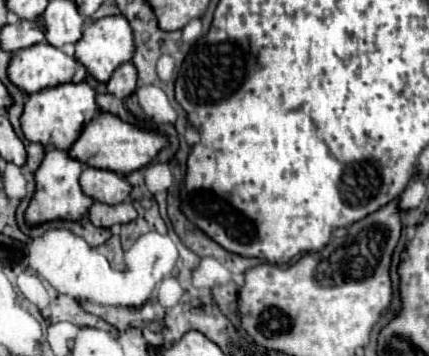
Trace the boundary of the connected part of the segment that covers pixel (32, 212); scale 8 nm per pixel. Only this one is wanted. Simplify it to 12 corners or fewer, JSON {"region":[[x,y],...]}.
{"region":[[66,150],[46,152],[26,226],[80,220],[84,166]]}

